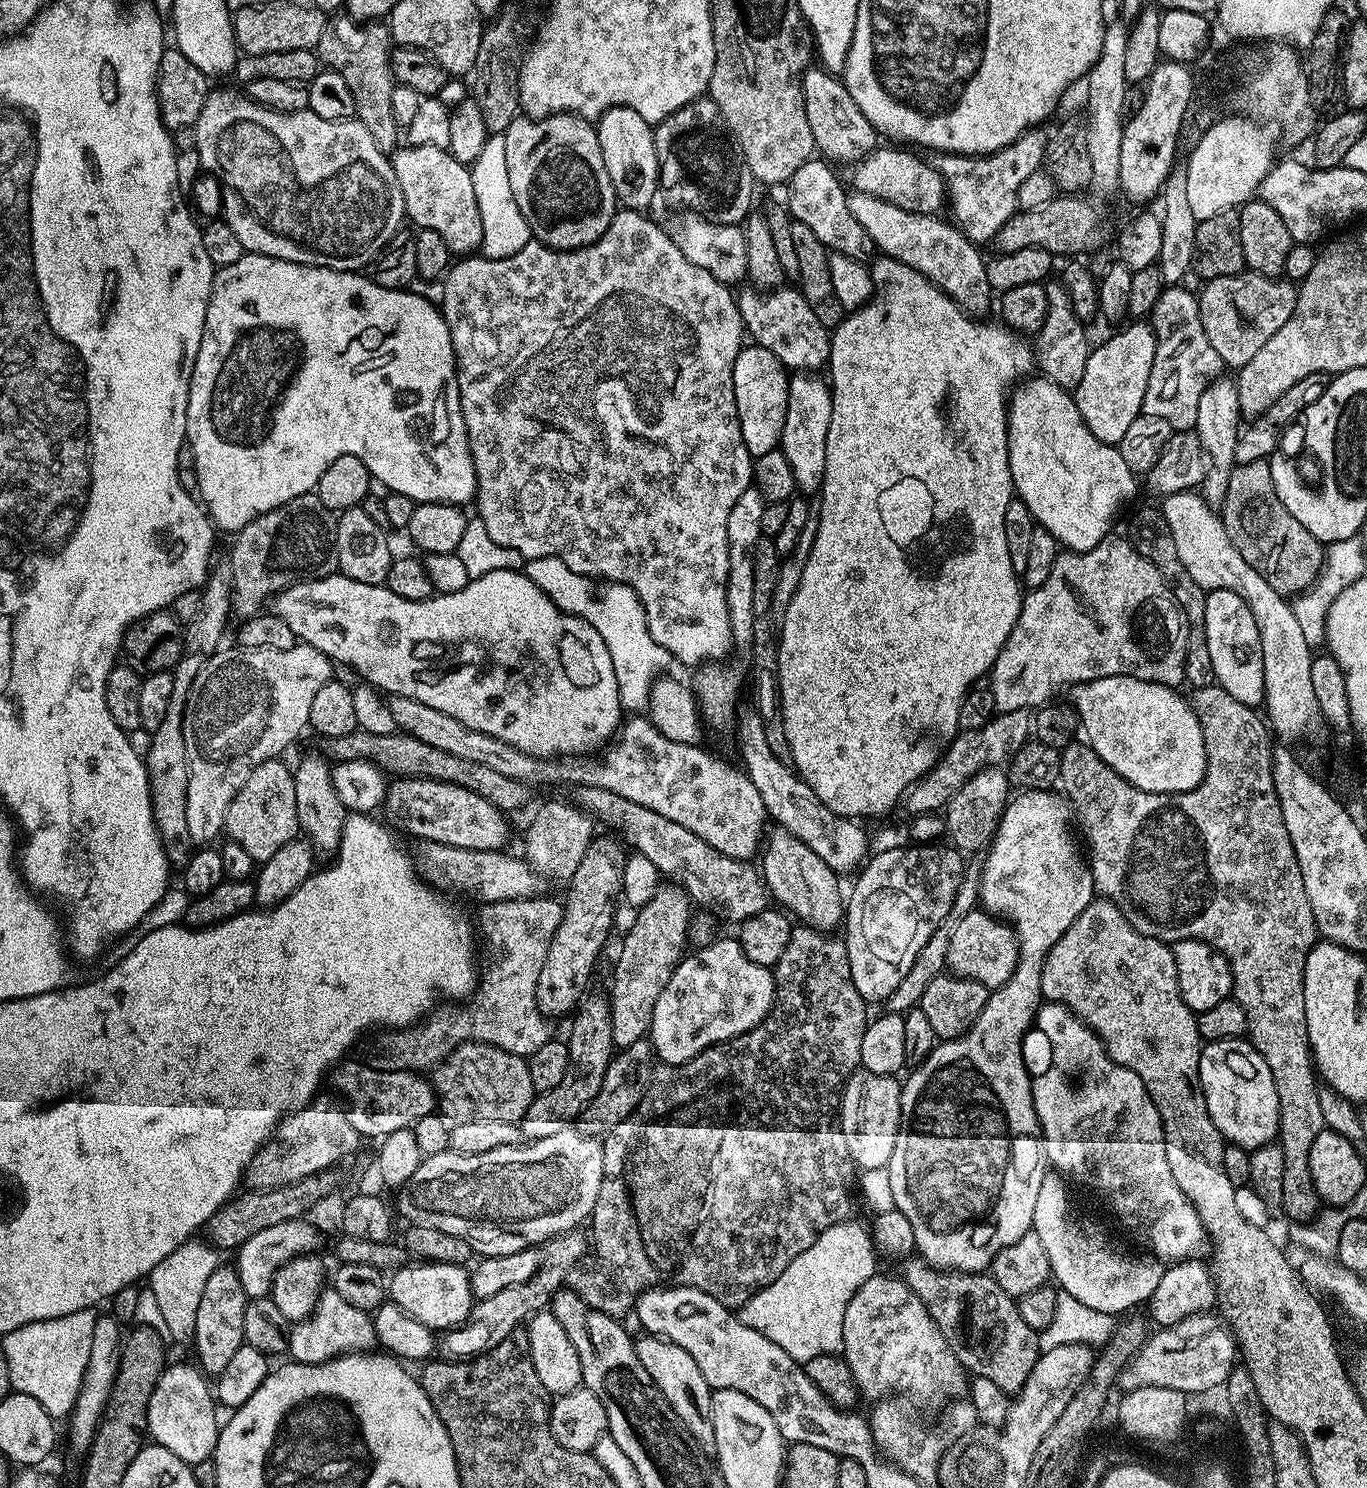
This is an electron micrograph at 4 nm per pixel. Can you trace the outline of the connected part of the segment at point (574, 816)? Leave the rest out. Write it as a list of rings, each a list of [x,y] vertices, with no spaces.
[[[548,800],[532,816],[528,824],[528,833],[524,836],[523,859],[545,881],[560,880],[566,882],[578,870],[582,862],[582,854],[586,854],[588,843],[594,839],[592,832],[593,817],[575,803],[564,800]]]

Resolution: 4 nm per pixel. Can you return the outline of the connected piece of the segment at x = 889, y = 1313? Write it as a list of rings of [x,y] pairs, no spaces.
[[[877,1274],[858,1286],[854,1298],[850,1298],[850,1306],[846,1306],[846,1318],[842,1318],[842,1342],[844,1361],[850,1366],[850,1374],[854,1374],[854,1382],[865,1401],[875,1402],[903,1394],[913,1396],[920,1404],[944,1406],[967,1393],[969,1373],[958,1362],[954,1350],[950,1350],[924,1303],[904,1285],[903,1279]]]

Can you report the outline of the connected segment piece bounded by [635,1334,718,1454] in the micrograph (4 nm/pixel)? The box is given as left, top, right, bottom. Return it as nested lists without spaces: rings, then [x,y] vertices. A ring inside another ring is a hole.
[[[644,1334],[641,1337],[641,1340],[635,1341],[638,1362],[642,1362],[642,1366],[646,1366],[646,1374],[650,1374],[650,1378],[656,1383],[658,1390],[662,1390],[662,1394],[666,1398],[666,1402],[670,1402],[674,1414],[678,1414],[678,1418],[684,1423],[686,1430],[690,1430],[690,1434],[700,1443],[701,1448],[709,1454],[715,1453],[718,1438],[714,1434],[714,1422],[712,1421],[712,1393],[714,1390],[706,1382],[706,1378],[702,1378],[702,1370],[698,1370],[698,1362],[694,1362],[694,1358],[690,1358],[690,1354],[686,1354],[686,1350],[682,1350],[682,1346],[669,1340],[663,1340],[661,1336]]]

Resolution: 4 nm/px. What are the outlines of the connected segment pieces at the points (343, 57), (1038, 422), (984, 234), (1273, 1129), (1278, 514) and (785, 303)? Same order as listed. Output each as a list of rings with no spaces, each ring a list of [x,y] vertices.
[[[336,14],[325,23],[315,53],[325,69],[342,74],[350,94],[354,94],[355,119],[370,130],[370,138],[383,152],[393,153],[402,140],[402,128],[395,120],[391,95],[398,87],[392,76],[392,33],[384,22],[361,22],[347,14]]]
[[[1041,376],[1031,377],[1017,385],[1009,397],[1007,452],[1017,497],[1025,502],[1037,525],[1050,530],[1057,543],[1069,551],[1093,549],[1109,535],[1118,510],[1136,492],[1136,474],[1123,461],[1119,447],[1095,438],[1082,421],[1075,397],[1067,389]]]
[[[1040,126],[1029,128],[1013,144],[992,152],[989,156],[959,156],[953,152],[945,152],[931,157],[932,167],[940,171],[940,177],[944,180],[946,204],[949,209],[952,207],[951,219],[973,244],[984,246],[987,240],[988,243],[995,241],[998,230],[1002,230],[1002,226],[1006,226],[1006,222],[1010,222],[1012,215],[1018,211],[1018,190],[1021,189],[1022,182],[1026,182],[1030,174],[1041,171],[1044,163],[1049,137],[1049,133],[1043,132],[1044,130]]]
[[[1247,1039],[1213,1040],[1205,1043],[1200,1050],[1200,1085],[1206,1098],[1206,1110],[1227,1143],[1251,1150],[1271,1144],[1277,1139],[1280,1130],[1278,1090],[1274,1090],[1270,1066],[1266,1066],[1262,1054],[1258,1054],[1256,1047]]]
[[[1268,460],[1236,464],[1227,483],[1222,505],[1222,519],[1230,542],[1238,546],[1238,554],[1286,598],[1305,592],[1320,577],[1324,568],[1325,545],[1320,543],[1278,498]]]
[[[748,286],[744,293],[736,296],[736,306],[747,335],[755,343],[770,350],[770,354],[784,363],[785,368],[815,373],[827,365],[832,345],[830,329],[818,322],[818,314],[810,310],[810,302],[806,302],[799,287],[781,286],[771,290],[757,290]]]

